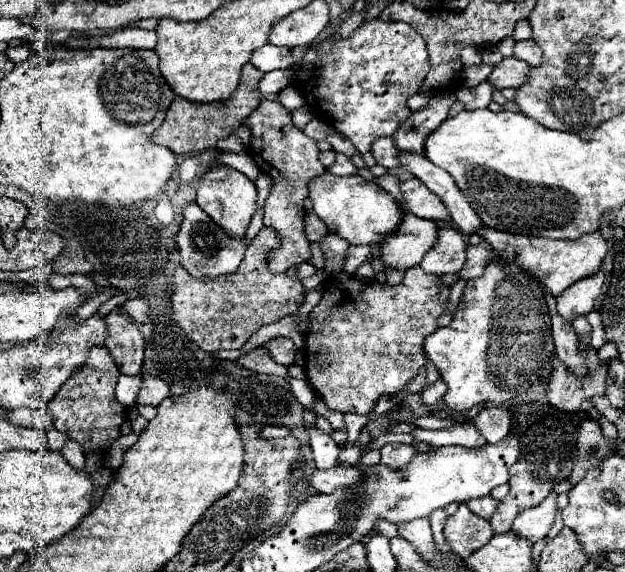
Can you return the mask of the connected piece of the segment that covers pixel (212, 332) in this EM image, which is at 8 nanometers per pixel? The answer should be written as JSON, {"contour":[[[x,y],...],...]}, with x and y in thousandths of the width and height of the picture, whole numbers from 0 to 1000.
{"contour":[[[421,395],[418,406],[398,423],[395,444],[376,479],[354,483],[347,490],[312,490],[293,469],[280,472],[277,556],[328,615],[386,608],[421,566],[450,559],[459,549],[475,545],[475,538],[488,524],[482,493],[462,486],[459,479],[437,479],[424,462],[421,441],[446,430],[443,406]]]}

